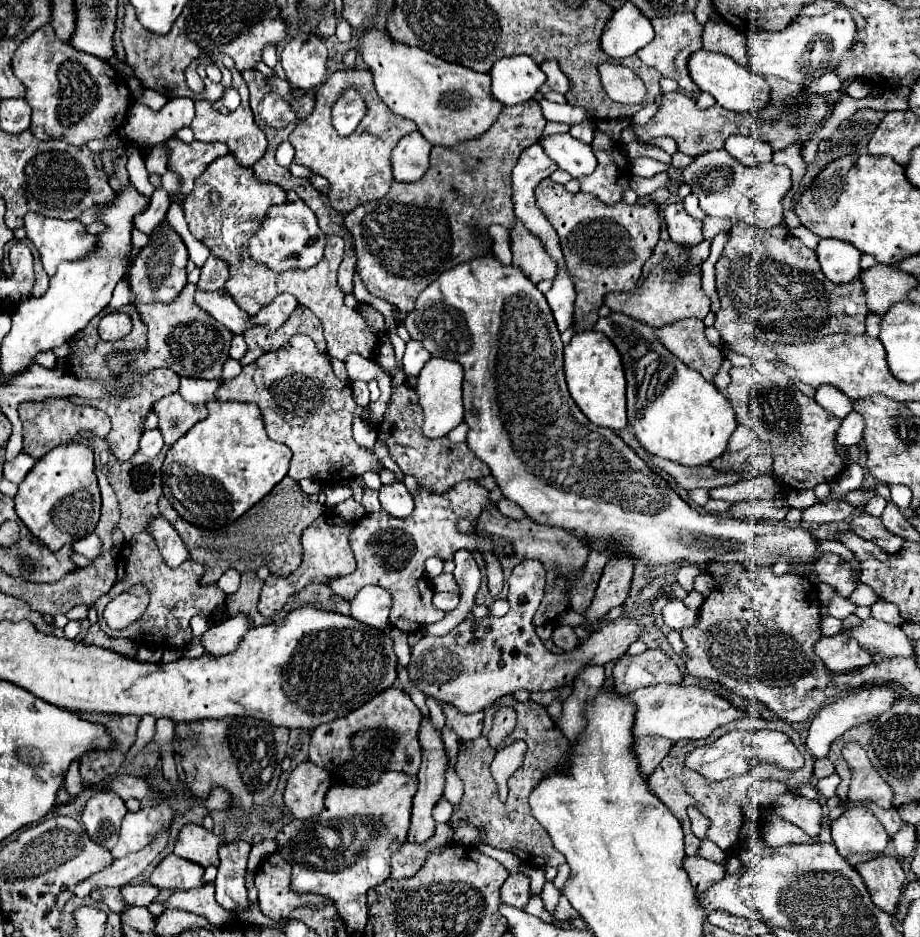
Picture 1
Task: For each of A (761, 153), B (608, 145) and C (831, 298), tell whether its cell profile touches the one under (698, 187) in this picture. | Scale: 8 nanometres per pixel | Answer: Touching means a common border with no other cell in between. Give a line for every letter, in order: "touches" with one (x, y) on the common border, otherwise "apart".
A: touches (741, 161)
B: apart
C: touches (756, 226)

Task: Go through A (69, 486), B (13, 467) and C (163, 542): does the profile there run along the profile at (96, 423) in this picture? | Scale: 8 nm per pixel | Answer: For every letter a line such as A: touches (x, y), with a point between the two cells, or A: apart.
A: touches (56, 447)
B: touches (29, 454)
C: apart

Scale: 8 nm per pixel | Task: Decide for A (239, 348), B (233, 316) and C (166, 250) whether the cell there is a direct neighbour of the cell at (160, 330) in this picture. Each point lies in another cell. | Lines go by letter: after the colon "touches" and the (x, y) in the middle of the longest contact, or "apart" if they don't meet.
A: touches (230, 345)
B: touches (211, 316)
C: touches (163, 302)

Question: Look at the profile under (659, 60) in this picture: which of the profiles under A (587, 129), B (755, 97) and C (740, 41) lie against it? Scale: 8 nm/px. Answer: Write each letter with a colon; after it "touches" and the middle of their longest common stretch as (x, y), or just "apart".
A: apart
B: touches (688, 70)
C: touches (701, 37)

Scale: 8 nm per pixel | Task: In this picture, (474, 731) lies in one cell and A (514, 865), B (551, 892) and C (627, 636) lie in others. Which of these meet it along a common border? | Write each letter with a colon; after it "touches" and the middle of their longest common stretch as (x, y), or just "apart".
A: apart
B: apart
C: touches (460, 710)

